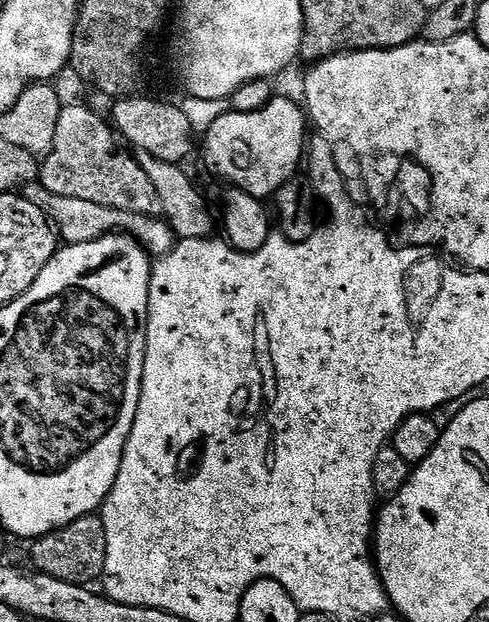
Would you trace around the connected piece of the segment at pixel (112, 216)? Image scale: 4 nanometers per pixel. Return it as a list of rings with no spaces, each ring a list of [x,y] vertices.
[[[40,182],[24,184],[21,188],[21,195],[29,202],[33,202],[33,206],[41,210],[41,214],[45,214],[45,218],[55,229],[56,237],[64,245],[93,242],[102,236],[123,233],[132,236],[147,251],[148,256],[158,258],[174,250],[177,243],[175,231],[166,219],[158,215],[147,216],[145,213],[111,209],[109,206],[87,202],[84,199],[62,197],[51,193]]]

